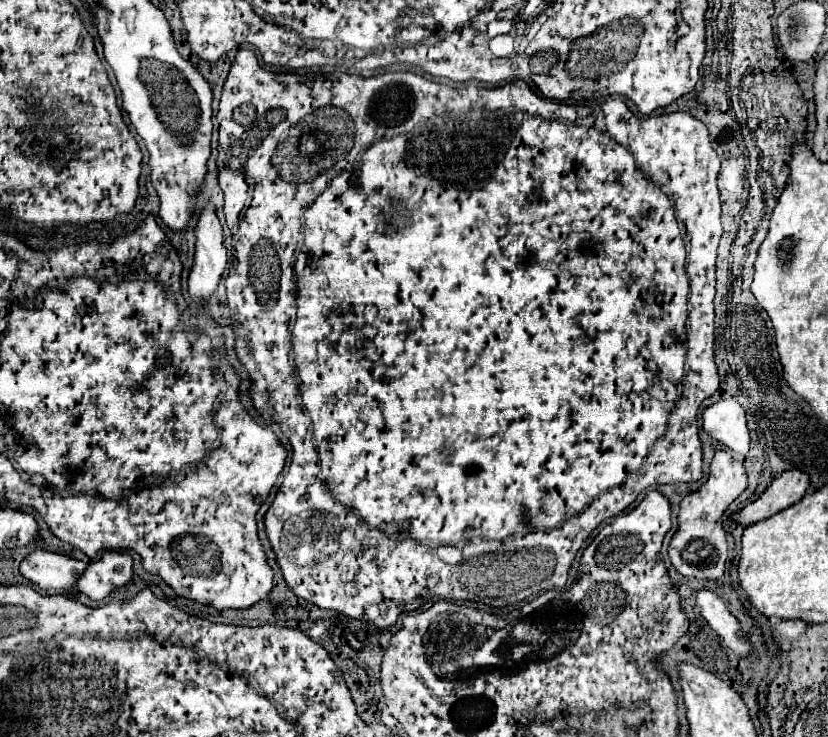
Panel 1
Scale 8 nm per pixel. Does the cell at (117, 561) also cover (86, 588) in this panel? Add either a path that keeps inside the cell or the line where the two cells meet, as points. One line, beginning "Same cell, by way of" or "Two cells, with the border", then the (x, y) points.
Same cell, by way of (91, 570)

